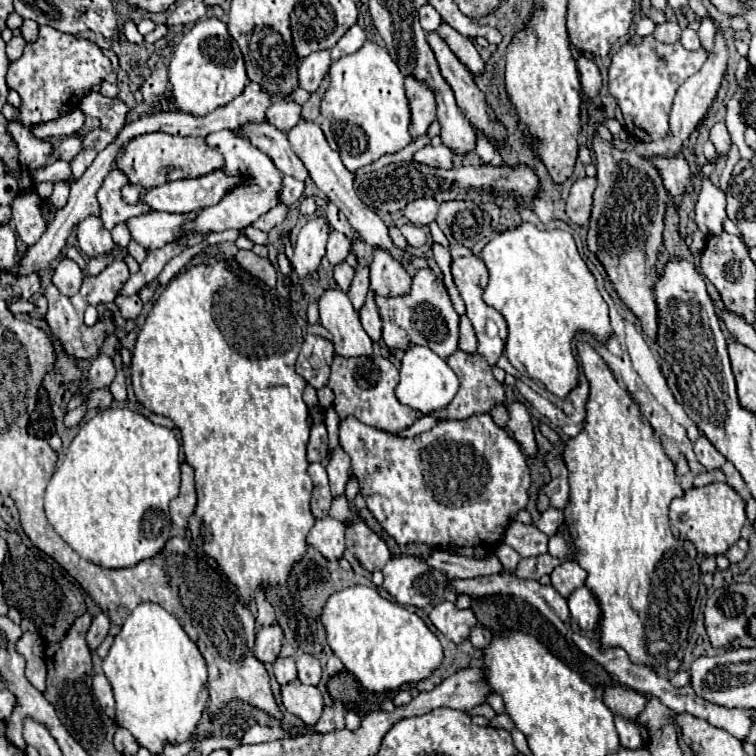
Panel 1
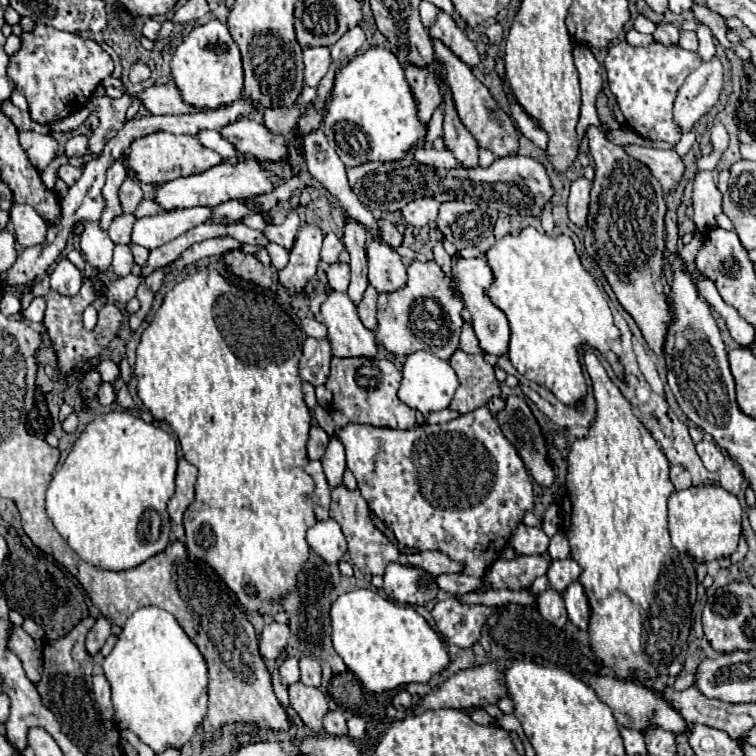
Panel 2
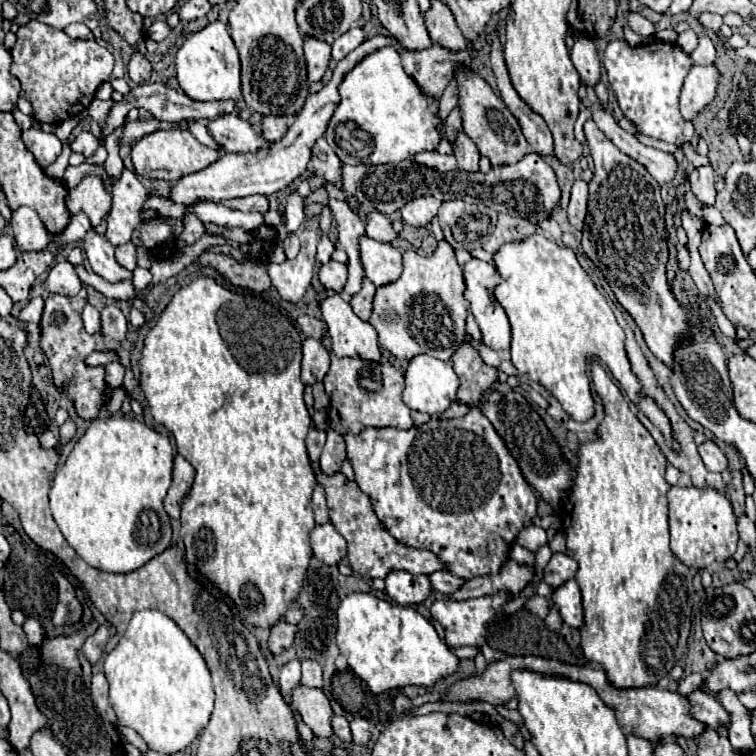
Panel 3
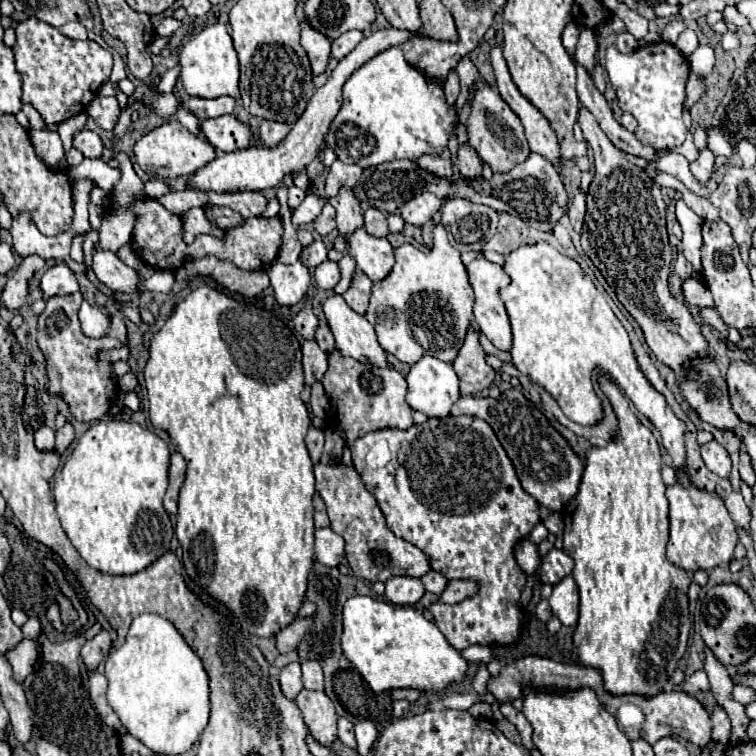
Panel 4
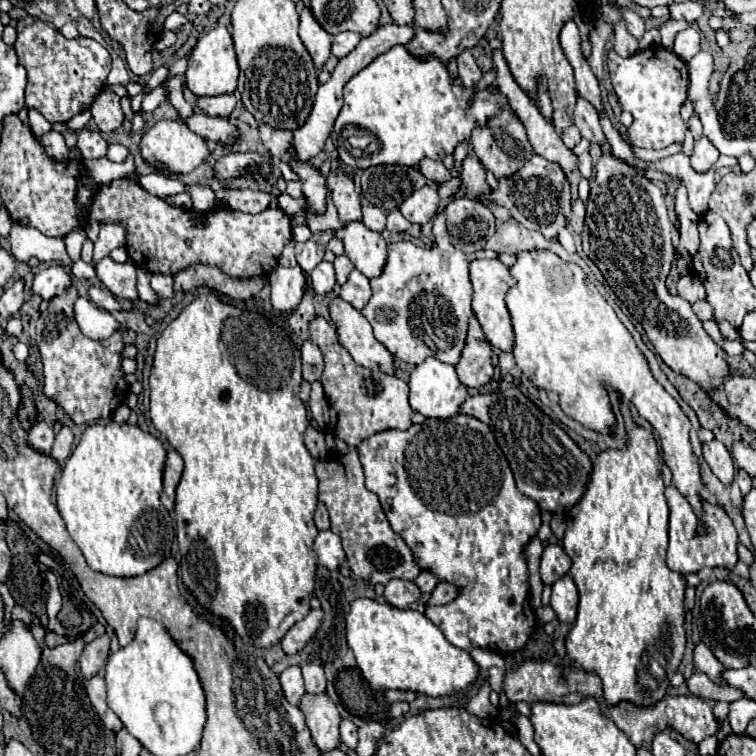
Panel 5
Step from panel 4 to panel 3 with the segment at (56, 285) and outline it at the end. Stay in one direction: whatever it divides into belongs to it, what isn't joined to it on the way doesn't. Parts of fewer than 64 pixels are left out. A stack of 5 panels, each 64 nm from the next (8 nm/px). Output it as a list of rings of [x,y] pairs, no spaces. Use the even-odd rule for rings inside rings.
[[[60,260],[54,268],[50,268],[46,276],[46,290],[52,294],[62,296],[76,296],[82,288],[82,282],[78,274],[74,272],[74,266],[68,260]]]

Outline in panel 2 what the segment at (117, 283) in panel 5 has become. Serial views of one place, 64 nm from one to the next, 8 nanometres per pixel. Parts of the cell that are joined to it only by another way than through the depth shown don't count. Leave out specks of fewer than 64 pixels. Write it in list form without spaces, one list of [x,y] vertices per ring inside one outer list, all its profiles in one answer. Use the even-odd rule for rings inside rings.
[[[86,222],[84,232],[80,236],[82,252],[86,256],[86,262],[96,270],[96,272],[106,272],[112,264],[112,250],[114,242],[110,240],[108,232],[104,232],[98,222]]]

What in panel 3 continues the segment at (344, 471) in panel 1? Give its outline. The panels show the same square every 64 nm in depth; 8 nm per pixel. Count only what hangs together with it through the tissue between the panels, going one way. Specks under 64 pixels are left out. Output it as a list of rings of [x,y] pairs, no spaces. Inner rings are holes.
[[[328,430],[328,440],[326,440],[324,452],[322,452],[322,456],[320,456],[320,468],[322,468],[326,474],[334,474],[334,472],[340,470],[344,458],[346,458],[344,438],[342,438],[338,432]]]

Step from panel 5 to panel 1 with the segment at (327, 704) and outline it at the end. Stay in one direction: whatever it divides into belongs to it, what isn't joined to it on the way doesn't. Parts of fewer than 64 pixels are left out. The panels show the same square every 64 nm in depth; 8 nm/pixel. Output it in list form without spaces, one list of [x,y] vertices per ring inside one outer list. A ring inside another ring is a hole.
[[[300,680],[282,686],[282,704],[308,726],[314,726],[324,710],[320,690],[316,686],[306,686]]]

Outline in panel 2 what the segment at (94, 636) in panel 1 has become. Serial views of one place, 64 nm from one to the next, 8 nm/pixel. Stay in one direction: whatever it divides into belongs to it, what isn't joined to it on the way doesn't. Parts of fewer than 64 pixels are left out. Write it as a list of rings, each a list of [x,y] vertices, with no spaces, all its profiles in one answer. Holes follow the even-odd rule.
[[[100,618],[94,624],[94,628],[90,630],[90,634],[86,636],[86,650],[88,650],[88,654],[96,656],[102,650],[104,642],[108,640],[108,636],[110,636],[110,622],[106,618]]]

